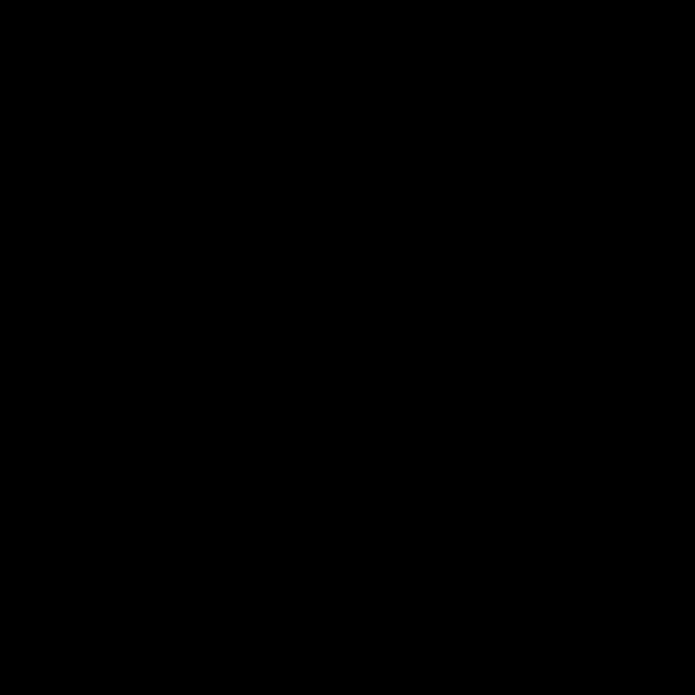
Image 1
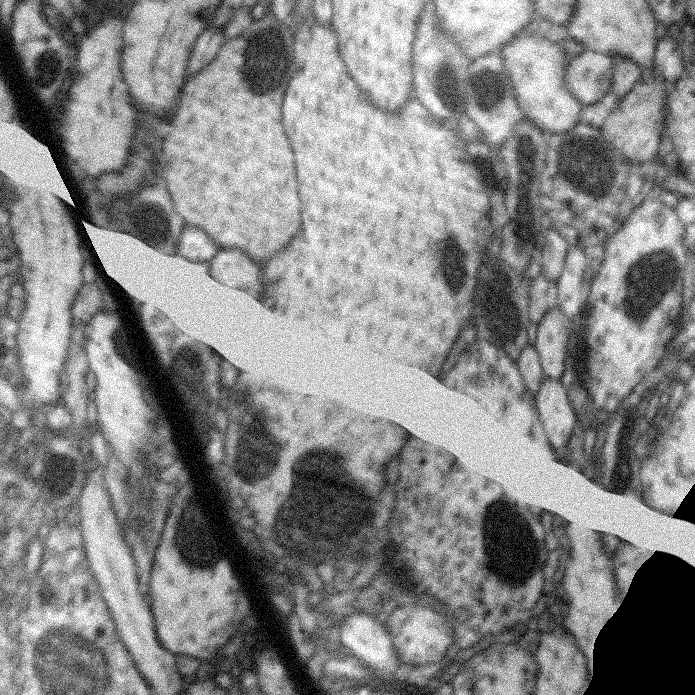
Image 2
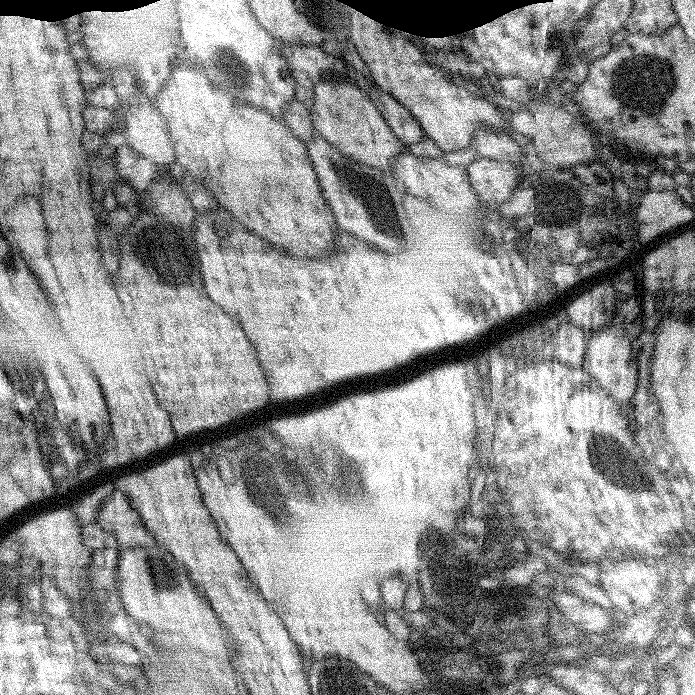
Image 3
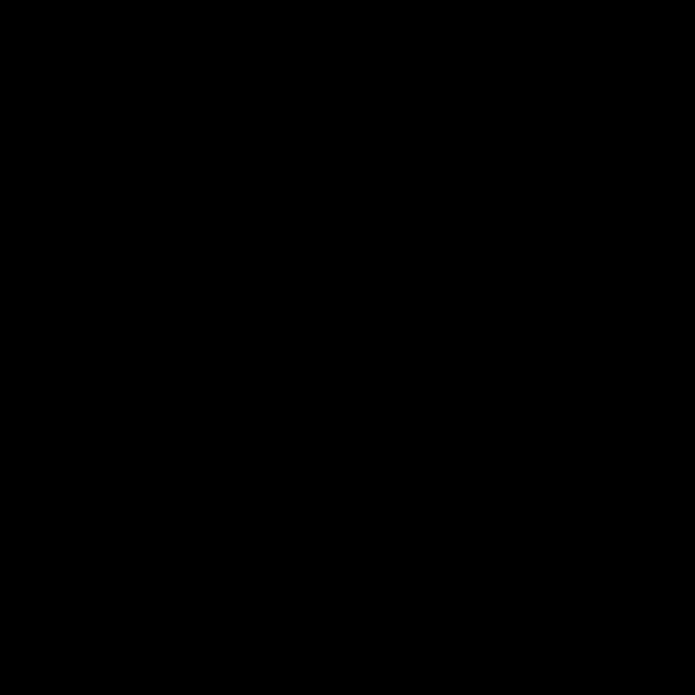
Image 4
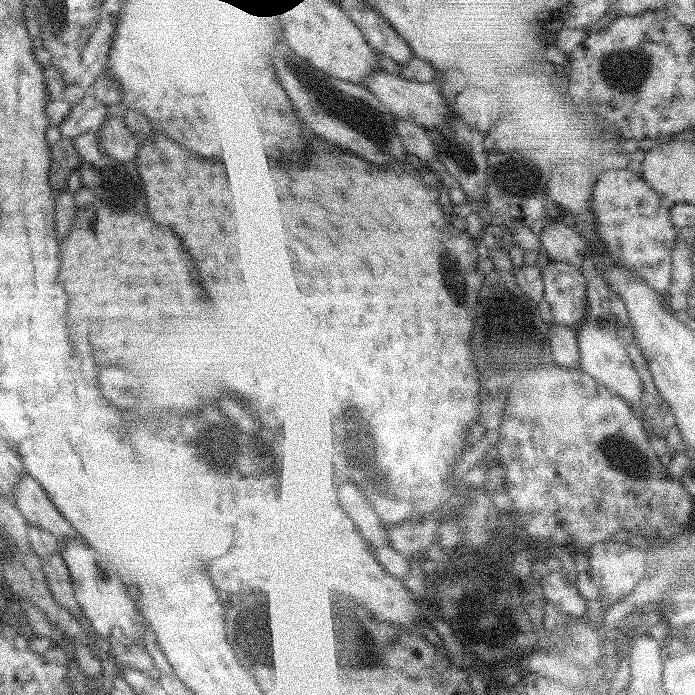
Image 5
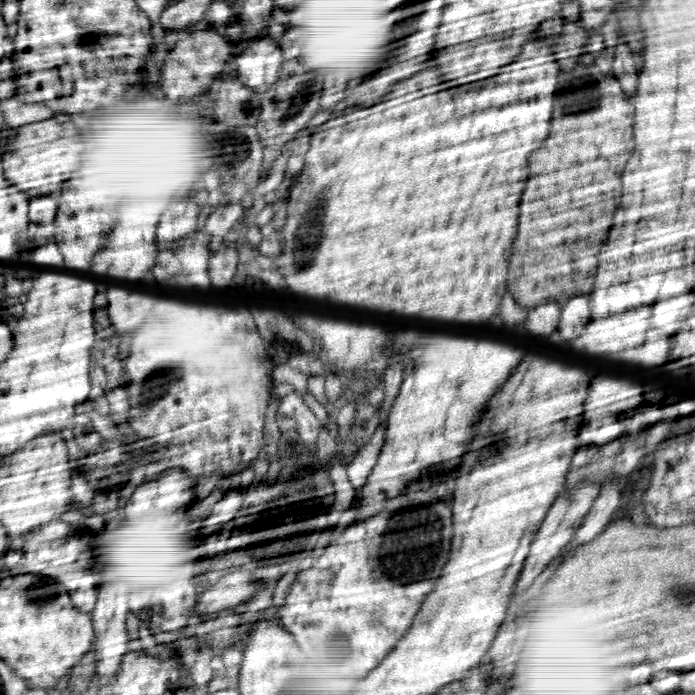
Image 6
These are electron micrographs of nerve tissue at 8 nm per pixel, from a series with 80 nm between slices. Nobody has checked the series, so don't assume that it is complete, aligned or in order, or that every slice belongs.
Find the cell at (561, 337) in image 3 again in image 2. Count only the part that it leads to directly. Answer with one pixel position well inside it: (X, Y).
(529, 365)

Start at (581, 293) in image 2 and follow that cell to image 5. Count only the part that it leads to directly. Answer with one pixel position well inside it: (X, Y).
(560, 241)

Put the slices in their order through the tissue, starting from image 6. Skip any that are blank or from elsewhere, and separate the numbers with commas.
6, 5, 3, 2

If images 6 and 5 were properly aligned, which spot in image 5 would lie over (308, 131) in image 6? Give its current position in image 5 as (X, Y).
(439, 171)

